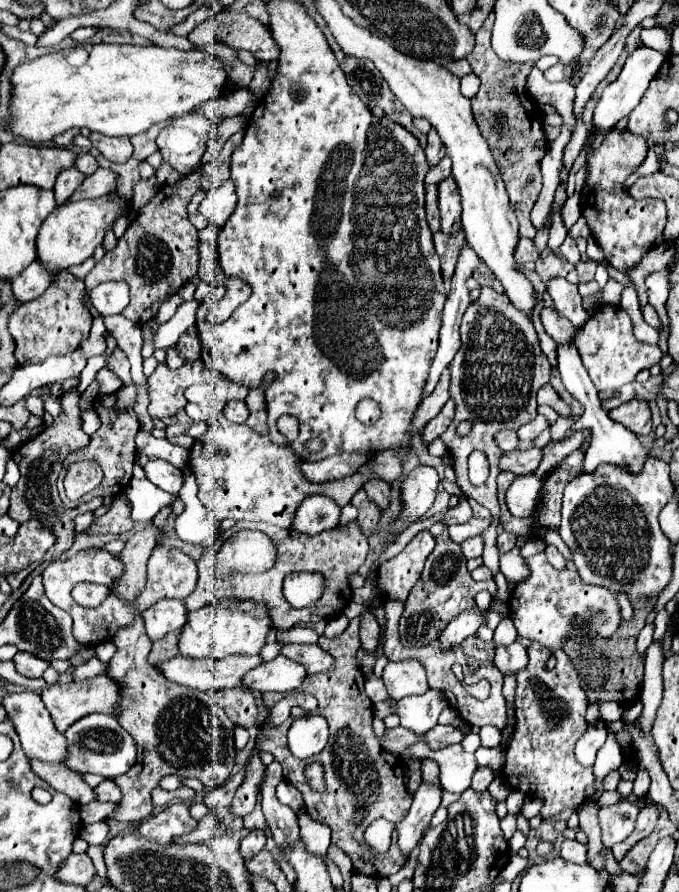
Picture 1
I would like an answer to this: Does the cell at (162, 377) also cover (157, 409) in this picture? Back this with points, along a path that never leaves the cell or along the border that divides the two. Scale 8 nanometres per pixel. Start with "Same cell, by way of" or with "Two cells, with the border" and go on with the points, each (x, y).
Same cell, by way of (162, 393)

